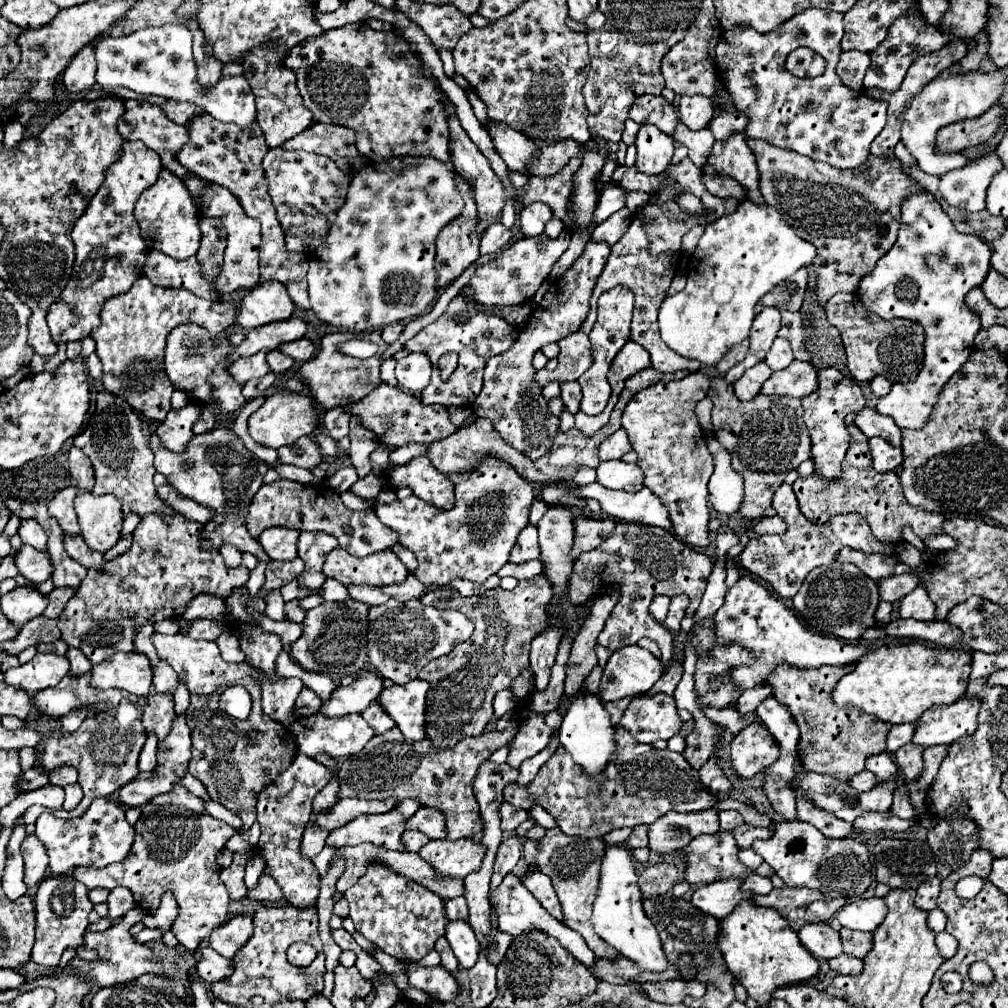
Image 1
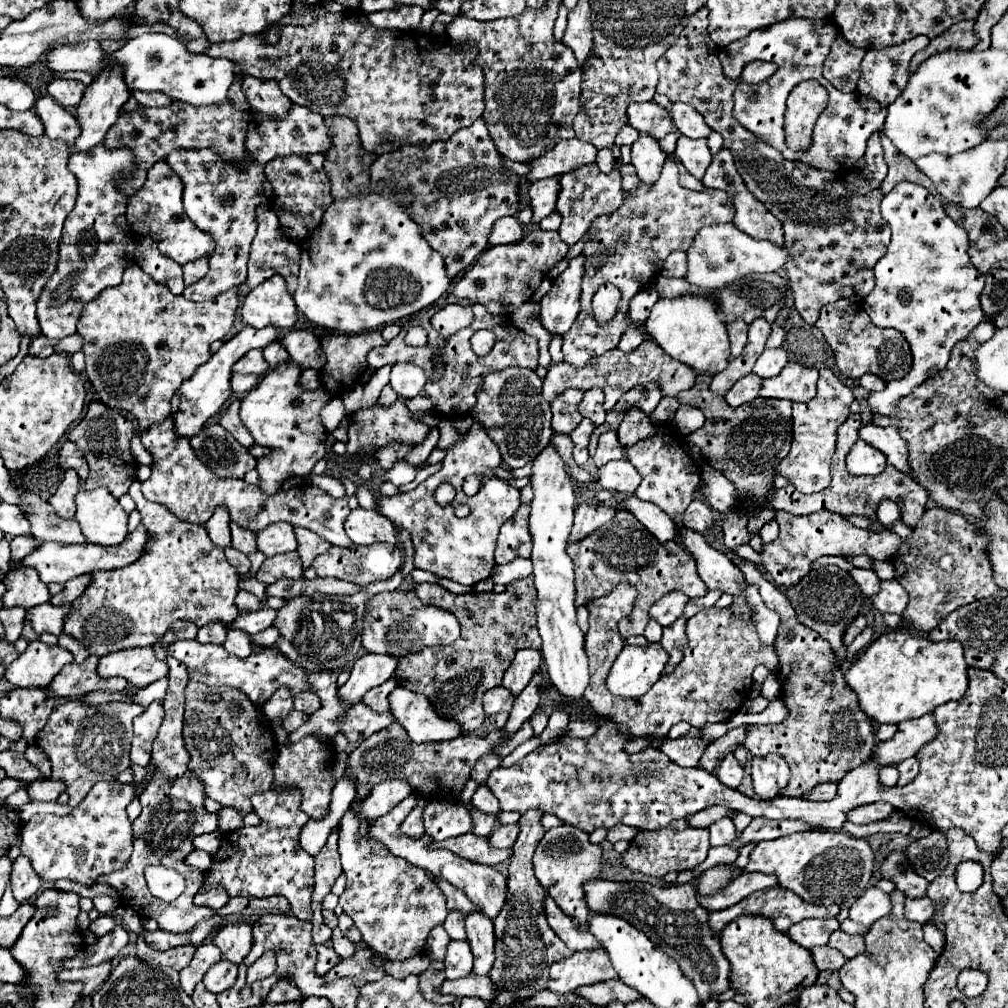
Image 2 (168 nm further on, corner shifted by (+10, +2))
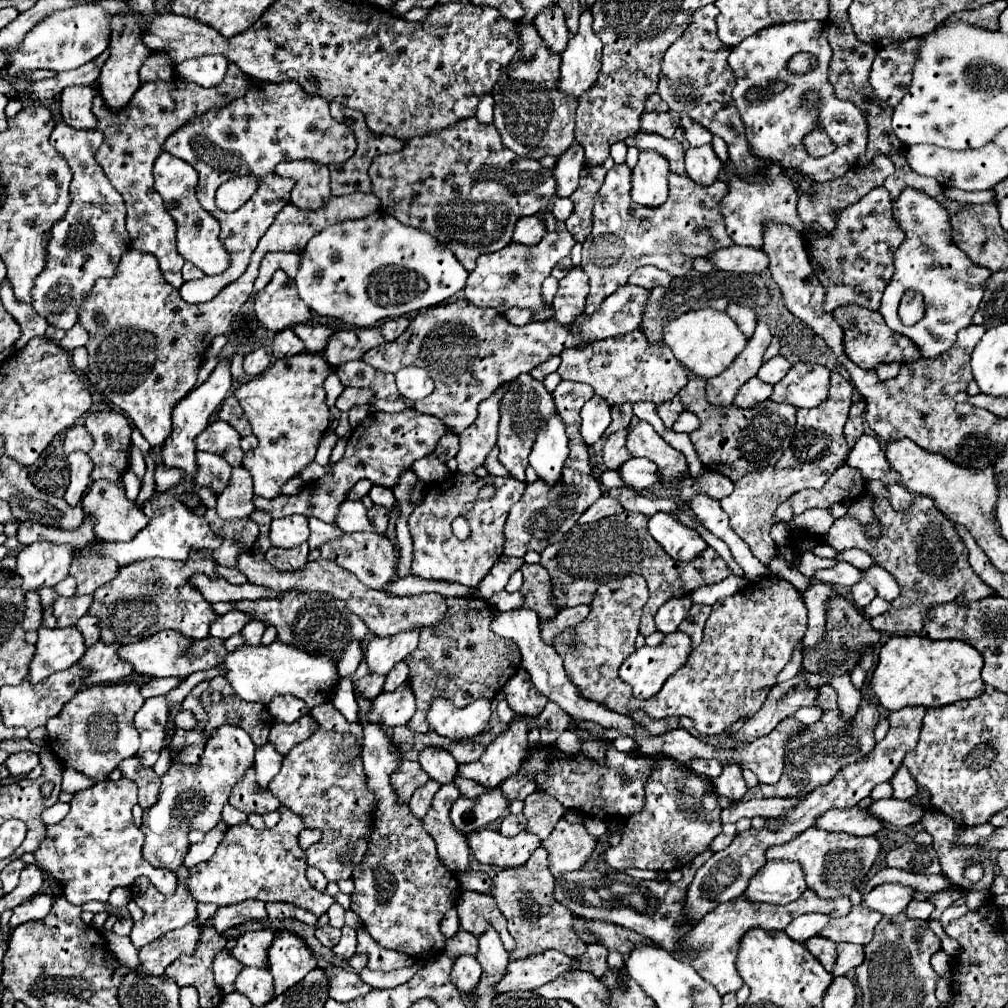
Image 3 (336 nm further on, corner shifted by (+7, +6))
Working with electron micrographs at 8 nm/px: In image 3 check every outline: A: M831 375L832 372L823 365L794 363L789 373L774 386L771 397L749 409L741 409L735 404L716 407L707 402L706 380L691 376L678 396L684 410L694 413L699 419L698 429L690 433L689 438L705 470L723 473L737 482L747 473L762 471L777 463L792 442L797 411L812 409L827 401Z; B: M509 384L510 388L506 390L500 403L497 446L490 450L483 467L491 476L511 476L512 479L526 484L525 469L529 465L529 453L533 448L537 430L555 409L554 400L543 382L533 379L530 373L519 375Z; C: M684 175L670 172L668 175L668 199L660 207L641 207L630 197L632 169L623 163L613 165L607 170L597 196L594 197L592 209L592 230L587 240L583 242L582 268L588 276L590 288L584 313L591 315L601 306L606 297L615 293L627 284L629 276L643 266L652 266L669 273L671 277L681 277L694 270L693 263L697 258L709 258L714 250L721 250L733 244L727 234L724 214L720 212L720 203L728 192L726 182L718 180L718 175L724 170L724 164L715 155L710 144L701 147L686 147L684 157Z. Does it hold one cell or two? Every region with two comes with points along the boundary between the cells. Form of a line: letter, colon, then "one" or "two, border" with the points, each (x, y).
A: two, border (770, 398), (776, 402), (792, 404), (798, 409)
B: two, border (497, 445), (499, 450), (498, 461), (509, 475)
C: two, border (685, 174), (703, 185), (708, 185), (717, 180)

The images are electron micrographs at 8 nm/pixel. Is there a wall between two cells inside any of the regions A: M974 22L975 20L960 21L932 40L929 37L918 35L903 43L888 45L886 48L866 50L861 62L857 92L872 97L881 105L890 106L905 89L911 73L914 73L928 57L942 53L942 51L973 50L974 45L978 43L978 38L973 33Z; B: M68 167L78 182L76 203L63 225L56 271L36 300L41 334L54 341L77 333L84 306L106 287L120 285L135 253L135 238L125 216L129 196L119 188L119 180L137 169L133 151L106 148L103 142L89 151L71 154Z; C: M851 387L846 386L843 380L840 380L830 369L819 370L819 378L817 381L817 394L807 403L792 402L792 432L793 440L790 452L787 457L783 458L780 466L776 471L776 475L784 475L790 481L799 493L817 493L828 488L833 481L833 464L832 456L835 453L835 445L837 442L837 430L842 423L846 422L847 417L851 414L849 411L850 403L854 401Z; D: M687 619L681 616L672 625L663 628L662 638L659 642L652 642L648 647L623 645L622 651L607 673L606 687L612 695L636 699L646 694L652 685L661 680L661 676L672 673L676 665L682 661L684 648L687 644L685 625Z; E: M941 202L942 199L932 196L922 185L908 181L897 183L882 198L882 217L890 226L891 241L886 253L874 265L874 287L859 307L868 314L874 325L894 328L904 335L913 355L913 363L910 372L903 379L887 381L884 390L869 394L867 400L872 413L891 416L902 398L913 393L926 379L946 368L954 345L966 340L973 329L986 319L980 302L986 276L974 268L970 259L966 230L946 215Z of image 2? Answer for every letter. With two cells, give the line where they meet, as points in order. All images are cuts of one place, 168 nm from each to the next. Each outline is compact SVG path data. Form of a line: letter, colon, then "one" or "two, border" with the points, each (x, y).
A: two, border (931, 40), (910, 59), (908, 66), (910, 74)
B: one
C: one
D: two, border (659, 642), (668, 656), (661, 672), (662, 675)
E: one

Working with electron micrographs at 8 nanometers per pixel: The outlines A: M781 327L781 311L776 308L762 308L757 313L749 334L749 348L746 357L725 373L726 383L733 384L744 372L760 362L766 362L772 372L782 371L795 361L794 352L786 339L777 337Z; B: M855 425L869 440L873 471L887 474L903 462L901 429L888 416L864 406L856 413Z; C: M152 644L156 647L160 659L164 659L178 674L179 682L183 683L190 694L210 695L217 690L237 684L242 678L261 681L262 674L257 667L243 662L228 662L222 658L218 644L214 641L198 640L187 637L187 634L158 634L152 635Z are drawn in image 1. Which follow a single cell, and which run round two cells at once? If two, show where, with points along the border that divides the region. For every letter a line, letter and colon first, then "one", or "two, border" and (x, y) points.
A: two, border (776, 336), (765, 354), (765, 361)
B: two, border (869, 440), (872, 437), (880, 437), (891, 446), (900, 448)
C: one

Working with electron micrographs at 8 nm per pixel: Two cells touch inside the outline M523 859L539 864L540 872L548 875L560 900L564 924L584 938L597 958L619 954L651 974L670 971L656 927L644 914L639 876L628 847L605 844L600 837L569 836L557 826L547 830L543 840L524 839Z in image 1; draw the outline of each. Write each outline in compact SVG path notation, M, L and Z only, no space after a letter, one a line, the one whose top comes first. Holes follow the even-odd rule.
M558 826L554 827L554 829L547 830L543 840L534 841L524 839L523 842L523 859L525 859L525 862L530 864L534 861L536 864L539 864L540 872L544 873L544 875L548 875L548 878L552 881L558 900L560 900L564 924L570 927L573 931L577 931L577 934L584 938L584 942L586 942L586 945L588 945L594 955L601 959L613 958L613 956L617 954L617 952L613 950L608 943L605 943L604 940L602 940L596 932L594 932L594 928L591 923L593 903L595 902L595 899L597 899L601 864L604 859L606 847L607 844L605 844L603 838L569 836L561 831Z
M607 844L601 864L597 899L593 903L591 923L594 932L605 943L642 971L648 971L651 974L668 973L671 964L666 958L656 927L644 914L643 896L638 888L638 879L639 876L636 874L633 857L628 847Z

